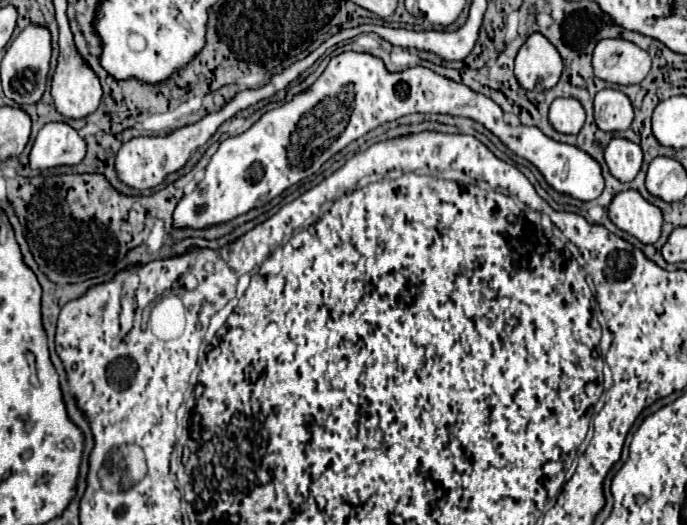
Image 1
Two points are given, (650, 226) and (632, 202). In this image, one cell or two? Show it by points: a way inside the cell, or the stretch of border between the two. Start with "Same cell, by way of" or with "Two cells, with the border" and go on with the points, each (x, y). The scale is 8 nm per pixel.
Same cell, by way of (645, 213)

